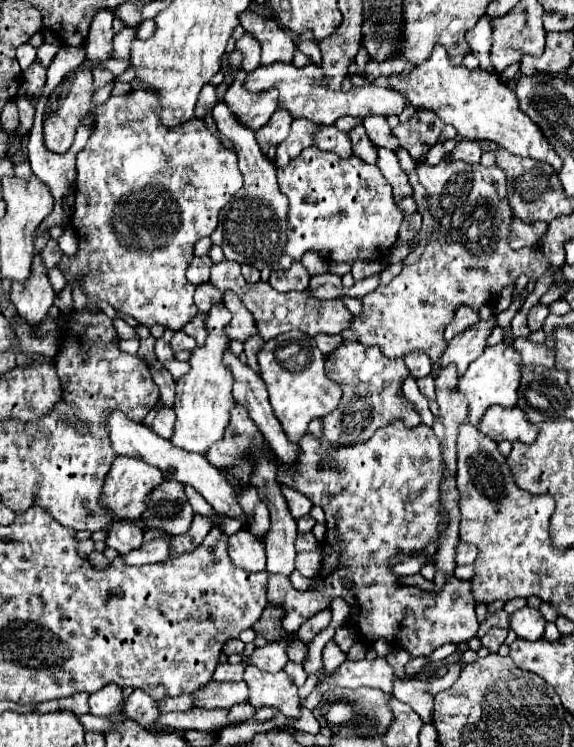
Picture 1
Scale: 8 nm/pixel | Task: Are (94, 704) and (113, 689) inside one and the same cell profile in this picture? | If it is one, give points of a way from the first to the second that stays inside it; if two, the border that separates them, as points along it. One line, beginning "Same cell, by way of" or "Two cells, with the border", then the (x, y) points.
Same cell, by way of (101, 698)

